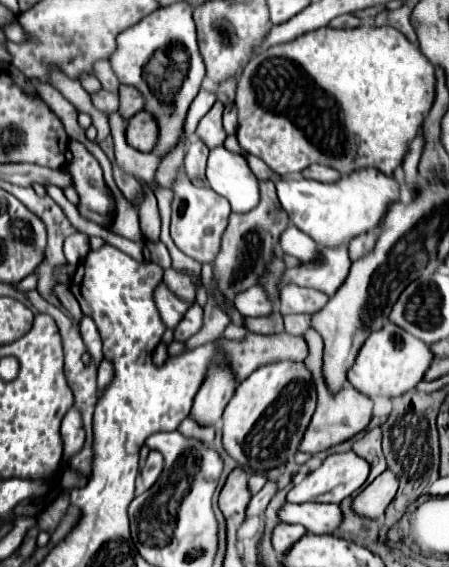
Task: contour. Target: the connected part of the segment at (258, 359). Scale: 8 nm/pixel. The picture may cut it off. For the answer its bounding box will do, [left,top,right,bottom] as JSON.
[223,332,307,382]

